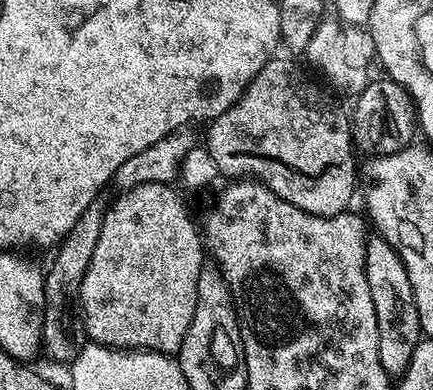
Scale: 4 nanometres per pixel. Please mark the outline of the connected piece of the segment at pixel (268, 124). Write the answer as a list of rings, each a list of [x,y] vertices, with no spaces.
[[[273,57],[269,59],[268,64],[252,78],[250,85],[244,90],[242,98],[230,109],[226,109],[226,113],[222,113],[216,119],[211,120],[209,127],[212,128],[208,131],[206,146],[210,151],[211,157],[214,157],[214,162],[221,176],[251,177],[253,180],[259,181],[263,183],[264,186],[269,187],[278,197],[282,197],[288,203],[293,203],[295,207],[311,215],[343,215],[349,210],[348,202],[351,201],[352,194],[354,194],[355,191],[357,194],[358,191],[358,159],[356,163],[356,155],[352,152],[352,149],[354,150],[354,142],[349,112],[347,110],[344,112],[343,109],[327,95],[329,92],[325,90],[319,82],[316,84],[298,64],[291,63],[288,59],[280,58],[281,57]]]

